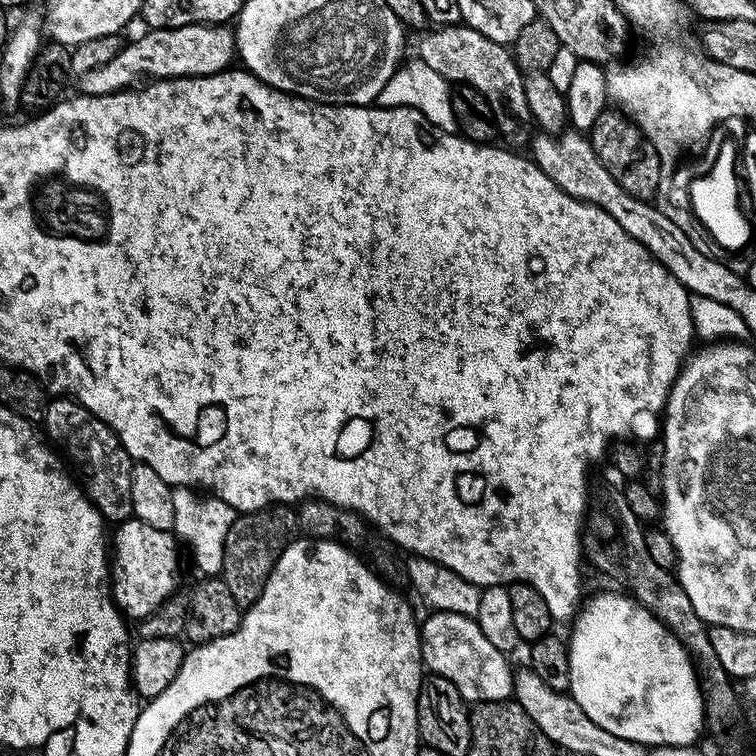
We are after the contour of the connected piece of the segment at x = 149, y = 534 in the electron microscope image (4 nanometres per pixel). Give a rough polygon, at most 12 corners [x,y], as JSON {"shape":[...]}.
{"shape":[[122,520],[110,587],[129,621],[177,591],[178,540]]}

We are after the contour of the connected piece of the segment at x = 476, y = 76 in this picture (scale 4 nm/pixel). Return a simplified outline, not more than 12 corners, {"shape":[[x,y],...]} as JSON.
{"shape":[[467,26],[425,31],[418,59],[486,94],[499,139],[527,145],[525,73]]}

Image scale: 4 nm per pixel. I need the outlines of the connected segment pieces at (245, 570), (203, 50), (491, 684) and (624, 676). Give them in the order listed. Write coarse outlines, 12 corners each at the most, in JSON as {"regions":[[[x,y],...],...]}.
{"regions":[[[291,507],[237,515],[222,579],[247,610],[297,528]],[[224,24],[153,28],[79,73],[105,96],[139,76],[212,76],[236,56]],[[433,611],[420,658],[465,702],[512,696],[513,665],[475,619]],[[620,592],[577,611],[568,692],[618,738],[706,728],[682,642]]]}

